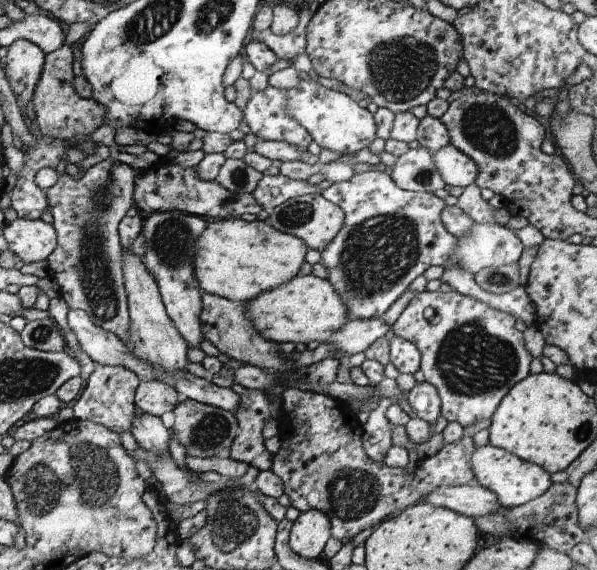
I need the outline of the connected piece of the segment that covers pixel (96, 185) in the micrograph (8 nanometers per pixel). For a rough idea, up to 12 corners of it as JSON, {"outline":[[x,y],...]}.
{"outline":[[112,156],[45,190],[48,276],[129,339],[118,227],[136,170]]}

